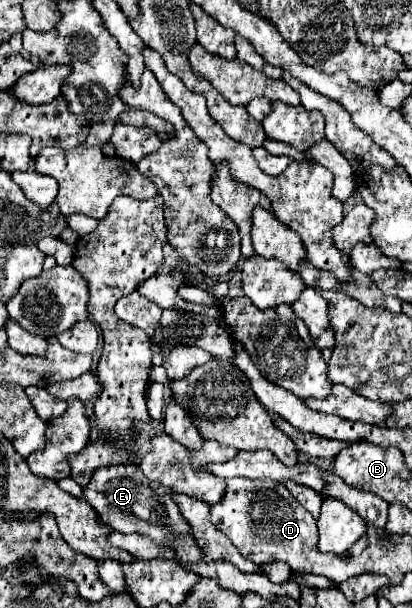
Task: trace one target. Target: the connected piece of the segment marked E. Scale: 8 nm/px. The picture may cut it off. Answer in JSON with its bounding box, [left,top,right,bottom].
[84,463,204,565]

